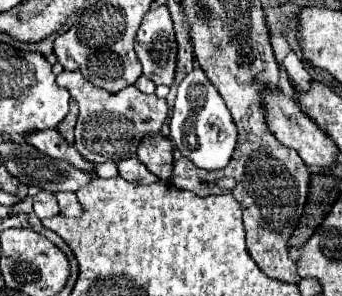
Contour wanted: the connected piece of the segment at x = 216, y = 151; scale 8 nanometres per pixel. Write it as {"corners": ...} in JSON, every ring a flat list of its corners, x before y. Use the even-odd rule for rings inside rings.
{"corners":[[201,68,189,72,179,84,169,126,173,144,195,166,205,170,221,170,221,166,227,166,237,142,237,128,223,98,219,96,219,92,215,90,215,86,209,82]]}

